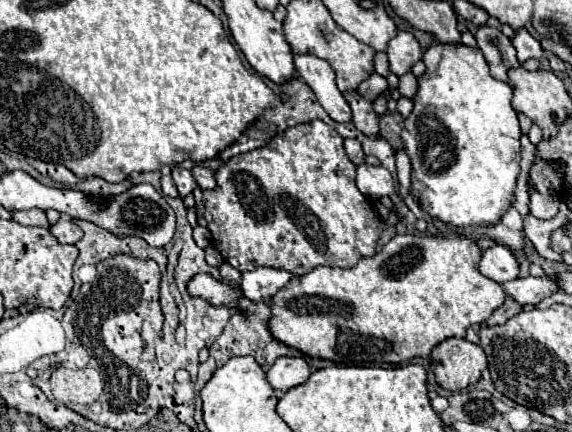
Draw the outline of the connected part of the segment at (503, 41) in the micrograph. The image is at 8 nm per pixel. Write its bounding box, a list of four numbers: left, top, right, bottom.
[476,26,518,82]

